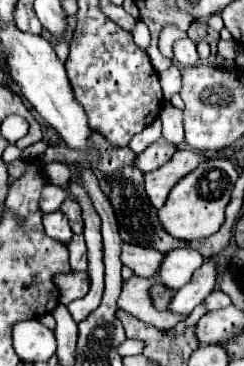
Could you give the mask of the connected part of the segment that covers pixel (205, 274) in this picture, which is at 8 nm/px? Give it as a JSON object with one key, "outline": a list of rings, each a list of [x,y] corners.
{"outline":[[[213,258],[205,260],[203,266],[193,274],[193,278],[175,292],[169,310],[177,312],[177,314],[193,312],[193,308],[197,304],[201,304],[213,292],[215,284],[217,284],[217,276],[219,276],[217,262]]]}

